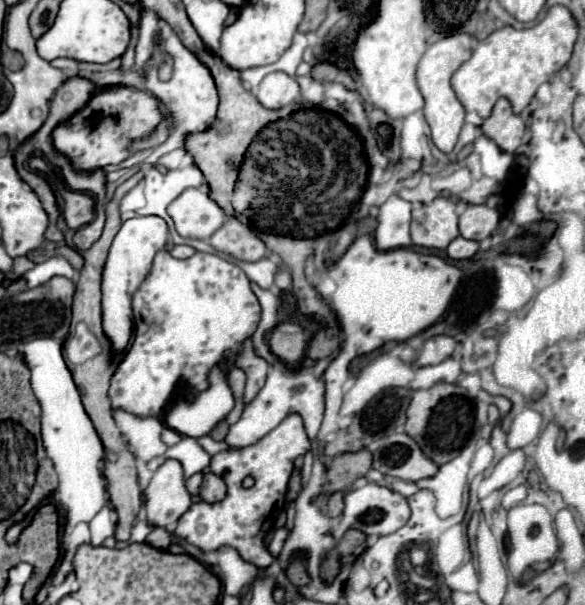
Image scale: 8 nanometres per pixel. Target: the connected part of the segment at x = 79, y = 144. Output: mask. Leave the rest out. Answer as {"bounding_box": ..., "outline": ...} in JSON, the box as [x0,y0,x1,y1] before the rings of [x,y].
{"bounding_box":[53,86,161,170],"outline":[[[109,86],[97,92],[69,122],[57,126],[53,130],[53,142],[61,154],[71,158],[77,170],[95,170],[125,160],[131,140],[147,136],[159,122],[161,114],[153,94],[129,86]]]}

